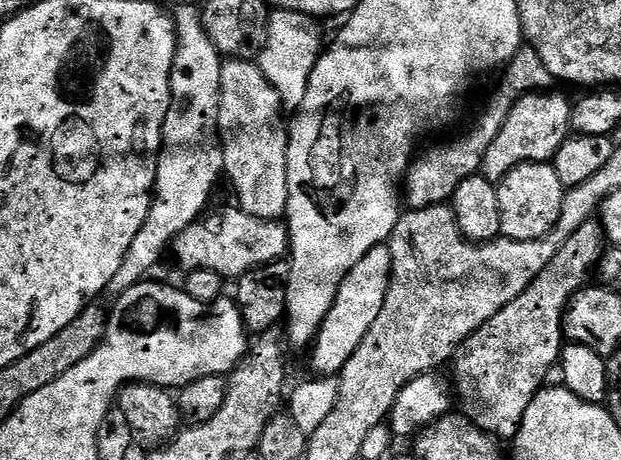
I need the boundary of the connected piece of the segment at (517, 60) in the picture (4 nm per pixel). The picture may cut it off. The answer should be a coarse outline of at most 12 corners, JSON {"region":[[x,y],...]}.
{"region":[[523,46],[478,127],[428,148],[404,180],[407,208],[449,204],[481,172],[514,100],[551,90],[540,53]]}

